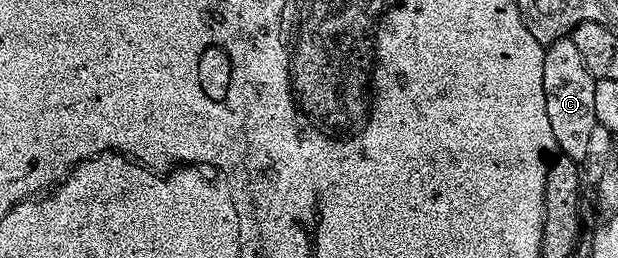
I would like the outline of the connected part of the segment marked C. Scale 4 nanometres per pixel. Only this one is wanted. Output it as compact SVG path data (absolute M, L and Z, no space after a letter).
M570 37L545 46L544 55L544 103L548 107L548 124L552 126L554 144L561 156L570 157L579 163L588 155L588 138L592 127L599 125L596 115L596 78L584 67L580 51Z

